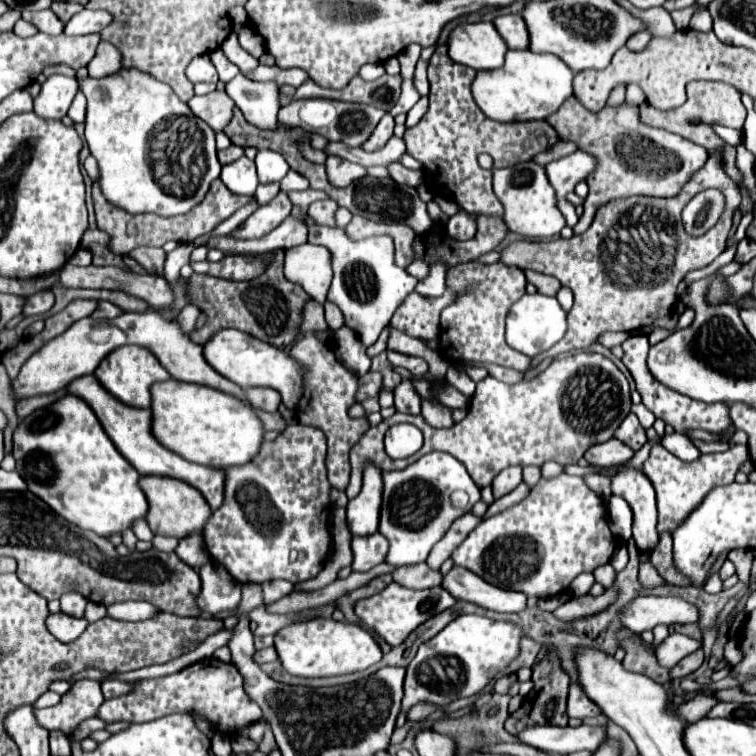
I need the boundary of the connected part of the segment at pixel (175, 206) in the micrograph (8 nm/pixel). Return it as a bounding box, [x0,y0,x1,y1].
[78,68,222,218]

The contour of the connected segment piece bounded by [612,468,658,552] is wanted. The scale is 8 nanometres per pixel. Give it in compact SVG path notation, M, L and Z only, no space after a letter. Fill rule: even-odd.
M622 470L612 478L612 492L622 496L634 512L634 540L640 552L652 552L658 546L656 494L642 470Z

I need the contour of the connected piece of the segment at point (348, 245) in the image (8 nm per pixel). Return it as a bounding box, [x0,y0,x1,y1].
[308,226,418,346]

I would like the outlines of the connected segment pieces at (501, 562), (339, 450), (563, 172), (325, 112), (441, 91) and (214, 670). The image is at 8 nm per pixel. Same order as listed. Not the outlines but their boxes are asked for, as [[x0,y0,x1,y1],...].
[[452,474,616,598],[290,300,368,490],[546,150,598,228],[278,98,386,146],[404,46,558,218],[100,658,262,736]]

